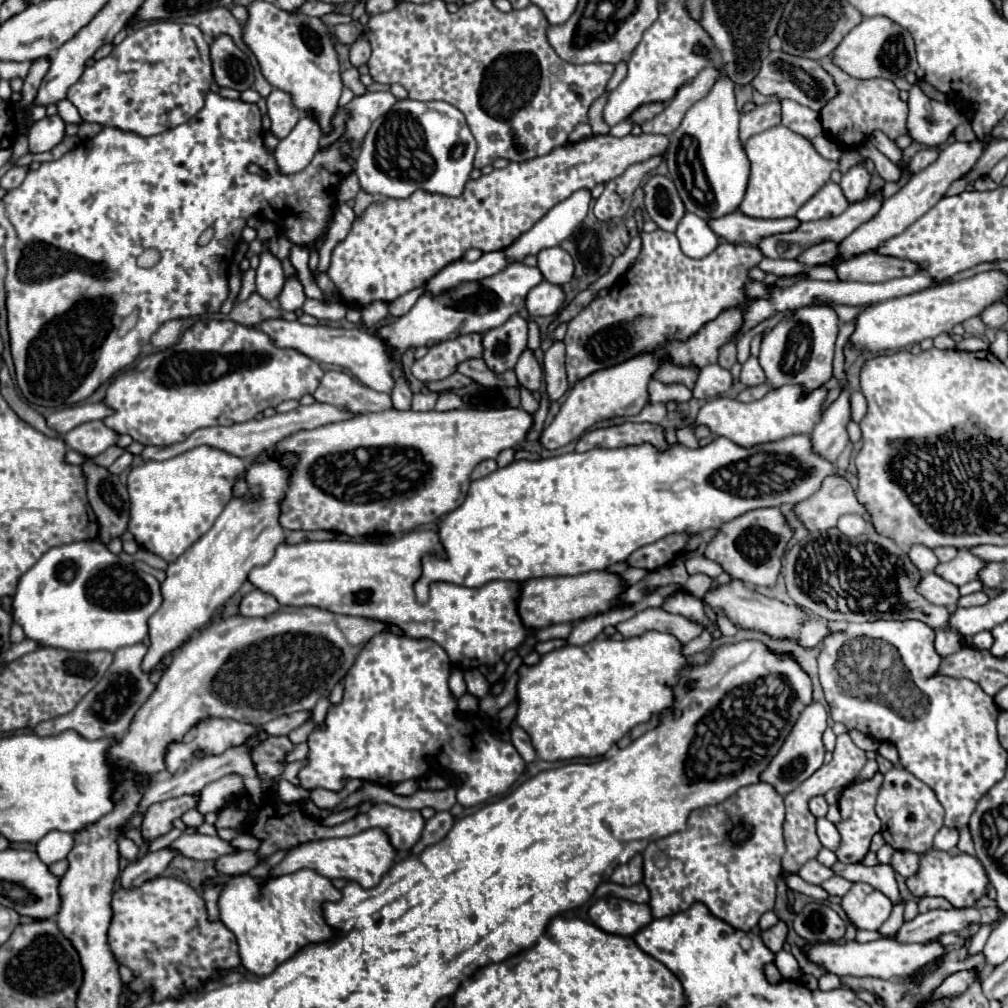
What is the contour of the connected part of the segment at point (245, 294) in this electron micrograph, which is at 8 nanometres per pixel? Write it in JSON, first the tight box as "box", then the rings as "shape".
{"box":[236,269,256,301],"shape":[[[248,269],[246,273],[242,273],[242,287],[240,287],[236,301],[244,301],[254,293],[254,275],[256,275],[254,269]]]}

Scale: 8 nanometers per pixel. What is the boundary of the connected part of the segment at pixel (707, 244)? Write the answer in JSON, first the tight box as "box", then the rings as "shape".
{"box":[676,213,720,259],"shape":[[[686,213],[684,221],[680,221],[676,229],[676,237],[682,251],[692,259],[702,259],[710,255],[720,241],[720,237],[710,229],[710,225],[694,213]]]}

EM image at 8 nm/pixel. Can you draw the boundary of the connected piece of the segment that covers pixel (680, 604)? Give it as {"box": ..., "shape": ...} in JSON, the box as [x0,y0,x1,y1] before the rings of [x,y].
{"box":[662,591,714,633],"shape":[[[678,591],[674,593],[664,605],[662,605],[664,611],[668,613],[676,613],[676,615],[682,615],[702,627],[708,627],[708,633],[714,631],[714,623],[708,619],[708,615],[704,613],[704,605],[698,597],[686,593],[686,591]]]}

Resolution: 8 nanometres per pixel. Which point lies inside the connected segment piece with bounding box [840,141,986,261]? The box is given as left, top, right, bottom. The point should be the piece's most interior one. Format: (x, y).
(922, 191)

